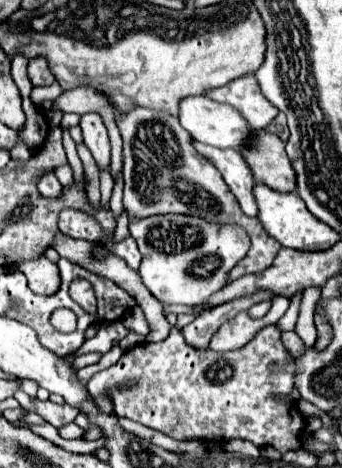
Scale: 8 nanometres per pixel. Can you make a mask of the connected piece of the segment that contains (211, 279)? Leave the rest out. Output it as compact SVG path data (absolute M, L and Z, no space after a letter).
M159 214L135 220L129 224L129 232L137 240L139 252L143 256L139 276L143 284L149 288L149 292L163 304L185 304L185 306L201 304L213 292L221 290L229 282L229 272L233 270L233 266L237 266L239 260L245 258L251 246L249 236L241 226L215 226L213 222L205 222L203 218L181 214Z

